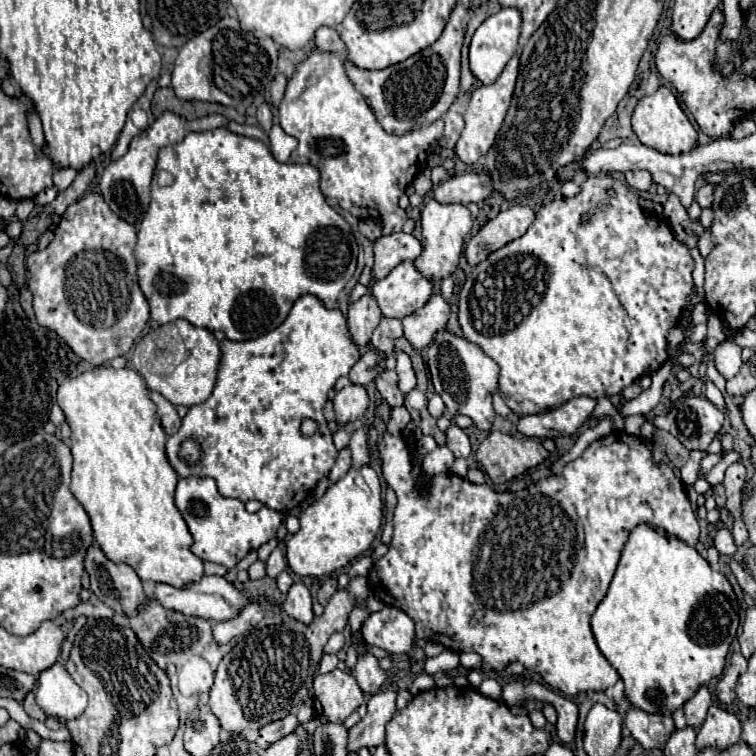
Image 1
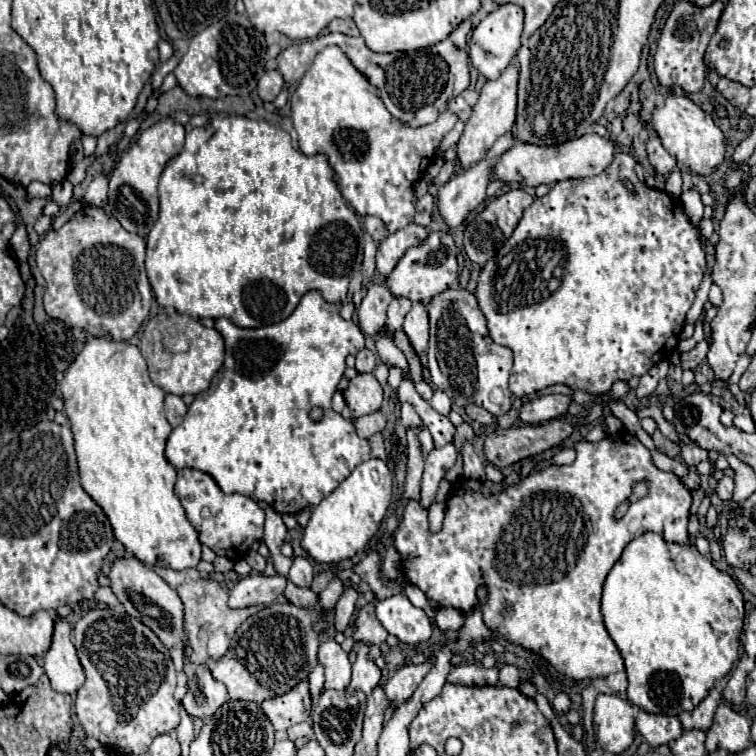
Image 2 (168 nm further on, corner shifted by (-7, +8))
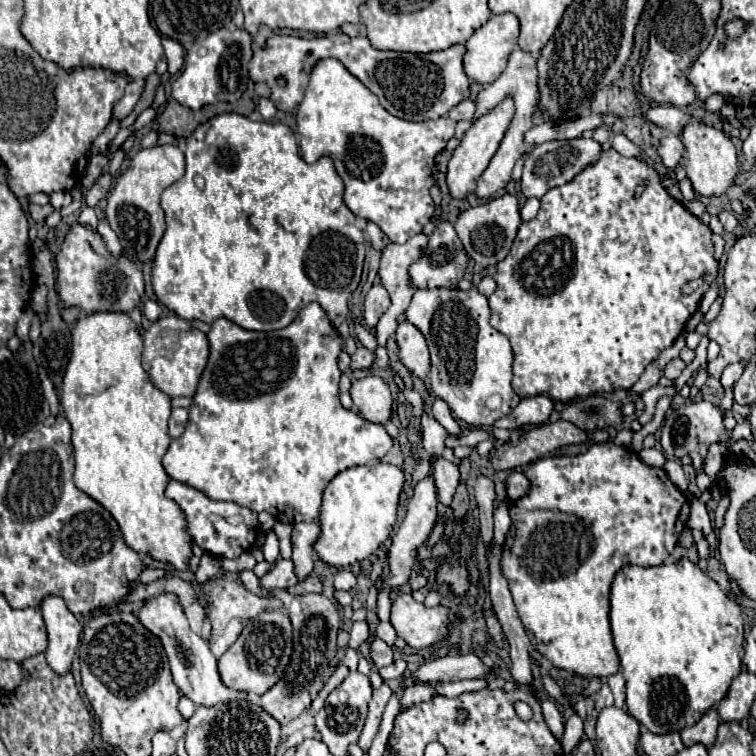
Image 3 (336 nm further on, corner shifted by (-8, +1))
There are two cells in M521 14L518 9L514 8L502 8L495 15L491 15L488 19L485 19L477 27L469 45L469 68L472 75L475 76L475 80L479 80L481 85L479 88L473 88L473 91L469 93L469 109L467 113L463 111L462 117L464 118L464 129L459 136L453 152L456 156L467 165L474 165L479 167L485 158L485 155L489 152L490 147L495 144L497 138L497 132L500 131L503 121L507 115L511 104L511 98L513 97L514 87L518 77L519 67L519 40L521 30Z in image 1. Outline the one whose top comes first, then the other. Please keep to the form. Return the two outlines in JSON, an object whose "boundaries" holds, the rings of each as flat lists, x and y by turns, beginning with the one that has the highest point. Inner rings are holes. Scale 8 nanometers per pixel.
{"boundaries":[[[502,8,477,27,469,45,468,55,469,68,475,80,479,80,483,85,489,85,501,75,507,63,519,52,521,24,518,9]],[[516,53,507,63,501,75,489,85,481,85,479,88,473,88,469,93,469,109,467,113,463,111,464,129,459,136,453,152,456,156,467,165,479,167,489,152,490,147,495,144,497,132,500,131,503,121,507,115,513,97,514,87,518,77,519,55]]]}

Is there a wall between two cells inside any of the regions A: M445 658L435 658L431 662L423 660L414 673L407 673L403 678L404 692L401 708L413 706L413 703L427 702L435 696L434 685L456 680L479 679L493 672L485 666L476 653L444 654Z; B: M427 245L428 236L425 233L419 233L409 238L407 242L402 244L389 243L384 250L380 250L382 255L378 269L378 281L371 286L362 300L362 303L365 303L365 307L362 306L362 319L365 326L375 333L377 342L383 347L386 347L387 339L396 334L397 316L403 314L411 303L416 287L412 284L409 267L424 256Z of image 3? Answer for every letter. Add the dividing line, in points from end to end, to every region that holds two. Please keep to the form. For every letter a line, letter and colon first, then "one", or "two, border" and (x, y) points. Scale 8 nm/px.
A: two, border (433, 685), (416, 678), (404, 687)
B: two, border (378, 280), (386, 289), (390, 304), (373, 330)

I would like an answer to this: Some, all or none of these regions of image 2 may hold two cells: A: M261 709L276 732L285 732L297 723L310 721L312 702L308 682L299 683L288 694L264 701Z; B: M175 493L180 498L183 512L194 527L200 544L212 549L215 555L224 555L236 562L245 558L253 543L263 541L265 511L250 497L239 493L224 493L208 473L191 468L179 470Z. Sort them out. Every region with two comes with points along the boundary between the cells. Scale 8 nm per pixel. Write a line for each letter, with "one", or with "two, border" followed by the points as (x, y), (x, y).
A: one
B: one

